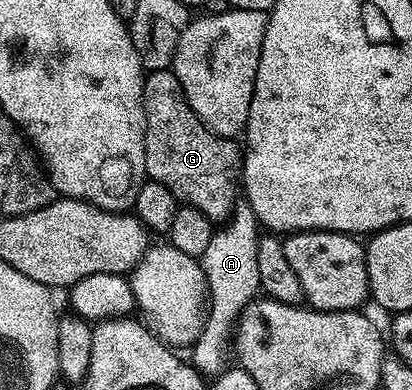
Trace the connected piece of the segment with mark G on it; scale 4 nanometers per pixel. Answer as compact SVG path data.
M171 68L153 69L145 76L144 172L170 190L180 205L202 211L214 223L227 218L242 177L242 149L236 144L211 133L194 115Z

